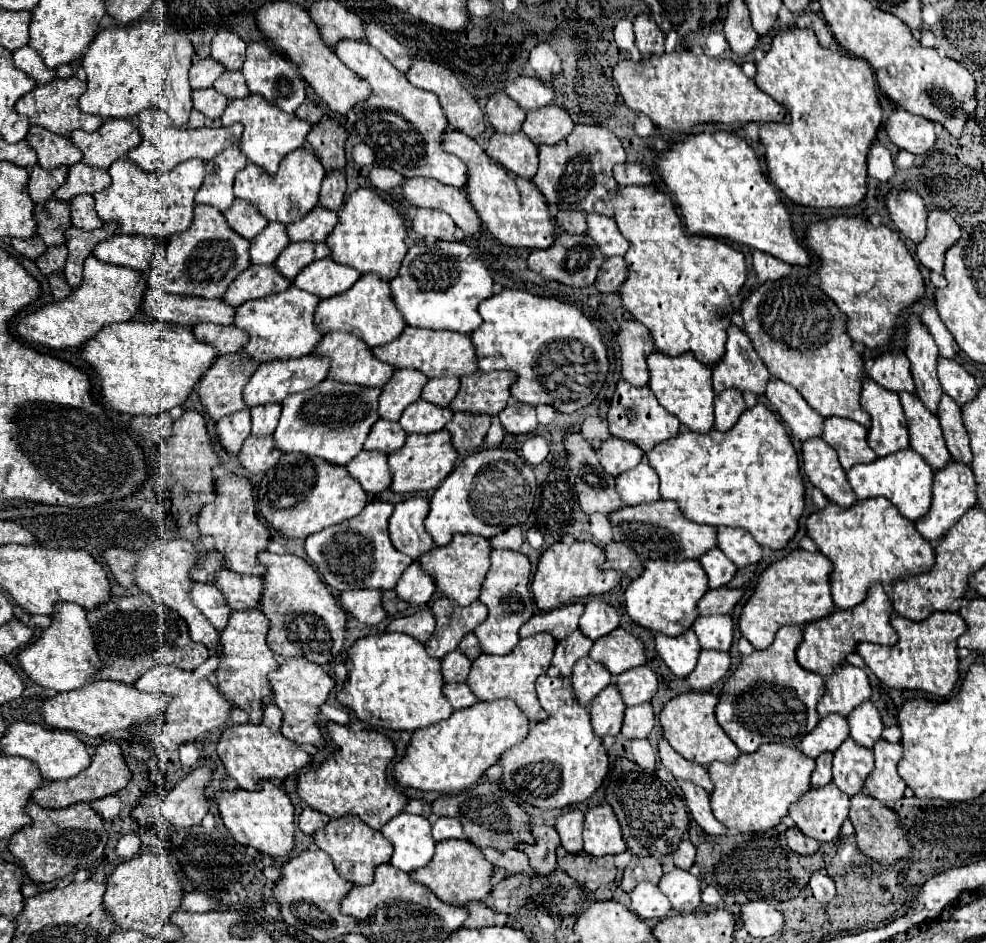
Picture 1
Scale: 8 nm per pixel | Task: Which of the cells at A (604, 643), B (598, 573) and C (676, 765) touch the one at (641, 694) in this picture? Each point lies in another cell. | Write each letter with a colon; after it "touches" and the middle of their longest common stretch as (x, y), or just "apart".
A: touches (631, 668)
B: apart
C: apart

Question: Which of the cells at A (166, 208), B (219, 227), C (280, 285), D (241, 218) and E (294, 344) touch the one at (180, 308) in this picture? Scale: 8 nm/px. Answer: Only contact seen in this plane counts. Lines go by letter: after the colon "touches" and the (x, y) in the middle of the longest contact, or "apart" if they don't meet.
A: apart
B: touches (184, 295)
C: touches (229, 303)
D: apart
E: touches (235, 315)

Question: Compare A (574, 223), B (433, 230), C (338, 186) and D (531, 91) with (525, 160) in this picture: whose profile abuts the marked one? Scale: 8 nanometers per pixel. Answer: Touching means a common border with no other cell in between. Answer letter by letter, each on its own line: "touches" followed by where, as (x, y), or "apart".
A: apart
B: apart
C: apart
D: apart

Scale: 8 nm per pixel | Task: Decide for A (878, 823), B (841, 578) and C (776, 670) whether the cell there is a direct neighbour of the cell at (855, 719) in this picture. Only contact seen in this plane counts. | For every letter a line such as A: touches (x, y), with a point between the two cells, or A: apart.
A: apart
B: apart
C: apart

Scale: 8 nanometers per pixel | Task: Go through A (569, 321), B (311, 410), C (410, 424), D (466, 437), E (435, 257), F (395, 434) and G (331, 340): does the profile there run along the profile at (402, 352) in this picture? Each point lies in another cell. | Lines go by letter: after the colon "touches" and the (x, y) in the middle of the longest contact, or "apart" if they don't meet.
A: touches (475, 351)
B: apart
C: apart
D: apart
E: touches (439, 329)
F: apart
G: touches (382, 360)

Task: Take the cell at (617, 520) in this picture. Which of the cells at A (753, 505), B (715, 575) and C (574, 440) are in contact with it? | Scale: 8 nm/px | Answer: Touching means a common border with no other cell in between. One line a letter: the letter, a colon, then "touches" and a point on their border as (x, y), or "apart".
A: touches (687, 516)
B: touches (707, 552)
C: touches (616, 511)

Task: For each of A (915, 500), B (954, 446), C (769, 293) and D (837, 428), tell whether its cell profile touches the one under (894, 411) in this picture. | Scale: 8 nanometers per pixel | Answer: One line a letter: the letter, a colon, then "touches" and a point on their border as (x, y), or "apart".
A: touches (893, 452)
B: apart
C: touches (861, 404)
D: touches (870, 446)

